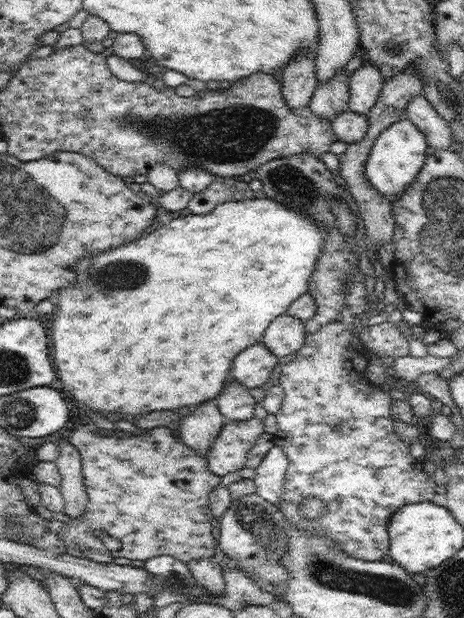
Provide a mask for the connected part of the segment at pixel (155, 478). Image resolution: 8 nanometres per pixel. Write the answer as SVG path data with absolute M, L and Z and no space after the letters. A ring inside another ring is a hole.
M95 424L80 426L72 432L70 444L78 449L81 456L84 487L88 494L88 502L84 514L80 518L71 519L62 526L59 534L62 545L79 548L90 548L109 554L113 558L129 558L130 560L146 561L149 558L170 555L187 563L194 559L212 559L217 540L212 534L213 513L209 508L210 493L221 484L221 478L213 474L208 468L206 457L199 457L194 450L181 442L176 442L176 432L161 426L140 434L130 432L124 438L116 436L102 436L94 428ZM101 530L108 536L120 542L118 551L106 549L102 540L96 536Z

